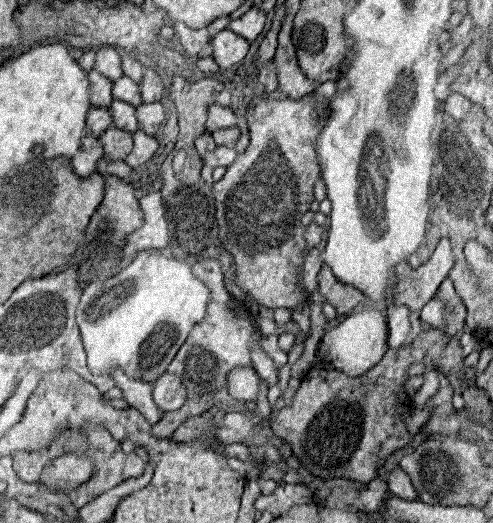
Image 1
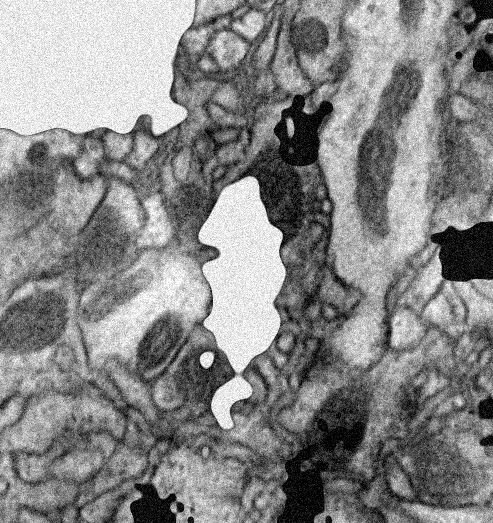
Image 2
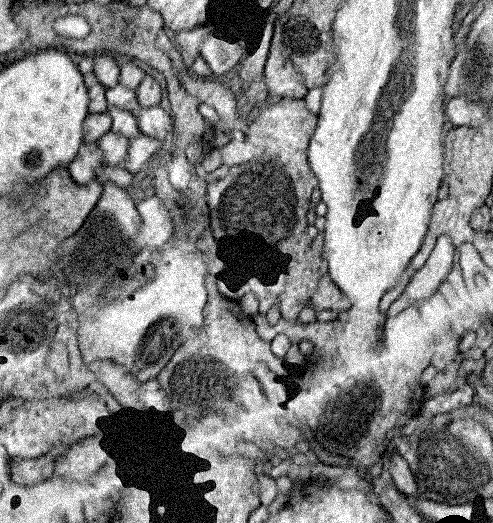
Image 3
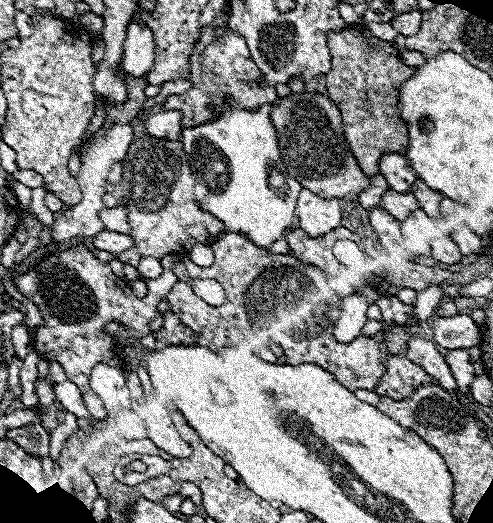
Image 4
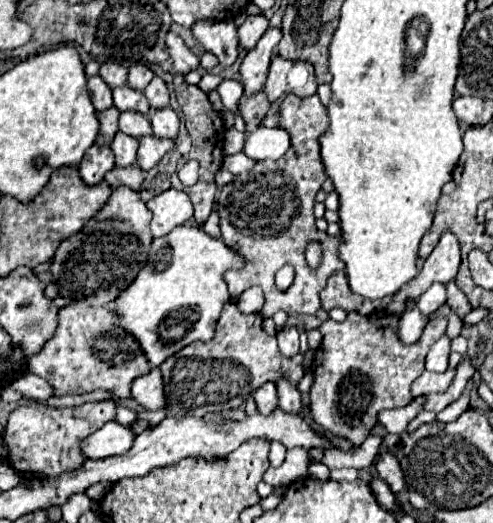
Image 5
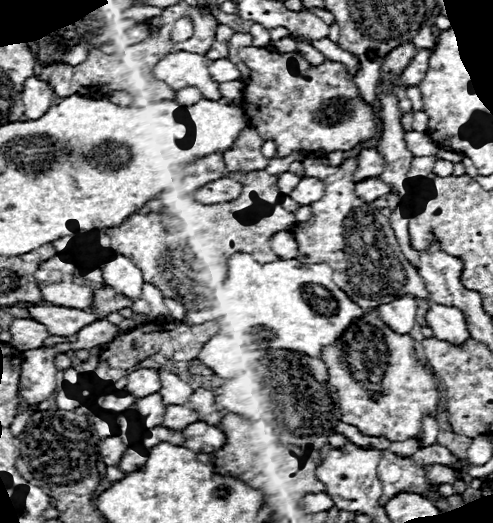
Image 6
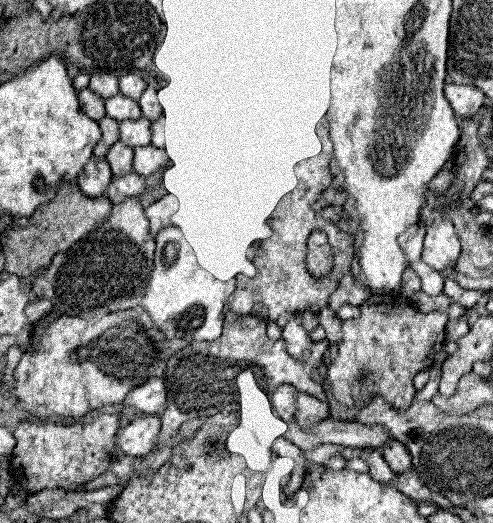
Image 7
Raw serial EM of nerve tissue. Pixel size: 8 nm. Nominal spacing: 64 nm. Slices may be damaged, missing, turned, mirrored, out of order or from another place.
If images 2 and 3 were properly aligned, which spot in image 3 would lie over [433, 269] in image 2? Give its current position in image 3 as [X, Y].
[427, 272]

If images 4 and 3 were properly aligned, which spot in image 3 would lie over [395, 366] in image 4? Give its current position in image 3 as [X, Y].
[275, 89]

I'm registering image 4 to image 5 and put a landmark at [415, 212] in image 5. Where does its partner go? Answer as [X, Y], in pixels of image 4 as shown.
[223, 431]

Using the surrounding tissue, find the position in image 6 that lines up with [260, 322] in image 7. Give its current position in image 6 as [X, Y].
[300, 227]

